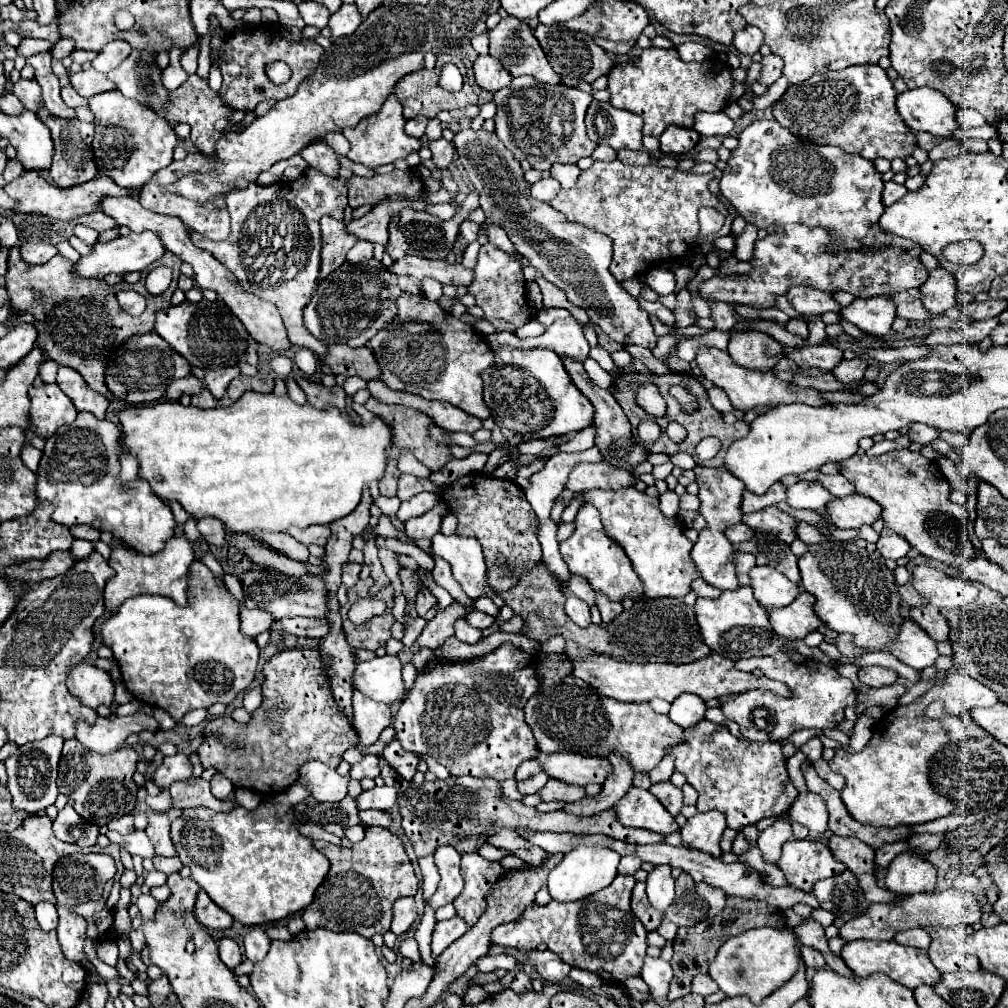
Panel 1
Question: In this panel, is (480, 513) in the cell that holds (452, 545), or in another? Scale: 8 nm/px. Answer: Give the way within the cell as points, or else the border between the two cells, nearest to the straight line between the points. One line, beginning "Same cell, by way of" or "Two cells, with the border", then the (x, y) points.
Two cells, with the border (455, 534), (457, 536), (476, 538), (479, 541), (479, 544), (482, 546), (485, 564), (487, 565), (489, 586), (495, 592), (500, 593)

